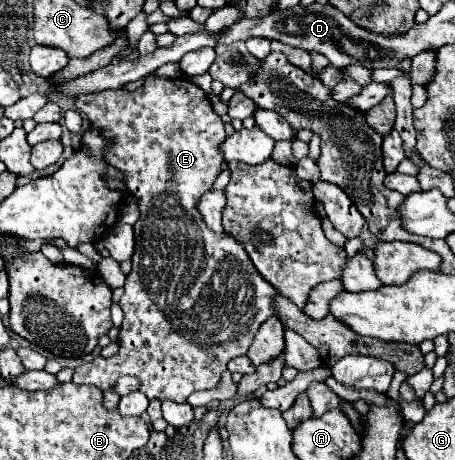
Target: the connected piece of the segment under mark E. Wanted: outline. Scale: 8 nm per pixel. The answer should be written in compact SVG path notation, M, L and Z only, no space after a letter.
M150 75L136 91L108 89L104 93L84 93L74 97L74 105L82 111L94 129L100 129L110 143L104 159L124 173L128 191L136 197L140 219L134 223L136 251L132 255L132 273L126 277L120 307L124 321L120 327L120 349L112 357L96 357L74 369L72 381L96 385L102 391L112 387L118 377L140 377L140 391L148 399L170 399L184 403L190 393L212 389L218 385L226 363L238 355L246 355L260 325L274 315L272 301L276 289L268 285L252 265L244 247L228 233L216 235L202 221L194 203L212 187L220 175L224 161L220 145L226 139L220 115L212 111L208 95L190 79L158 79Z

